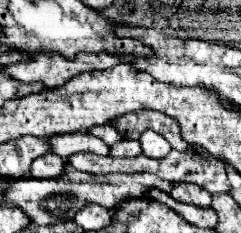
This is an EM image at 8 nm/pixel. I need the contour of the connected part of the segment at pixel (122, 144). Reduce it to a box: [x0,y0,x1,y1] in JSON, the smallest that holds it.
[110,139,142,157]

